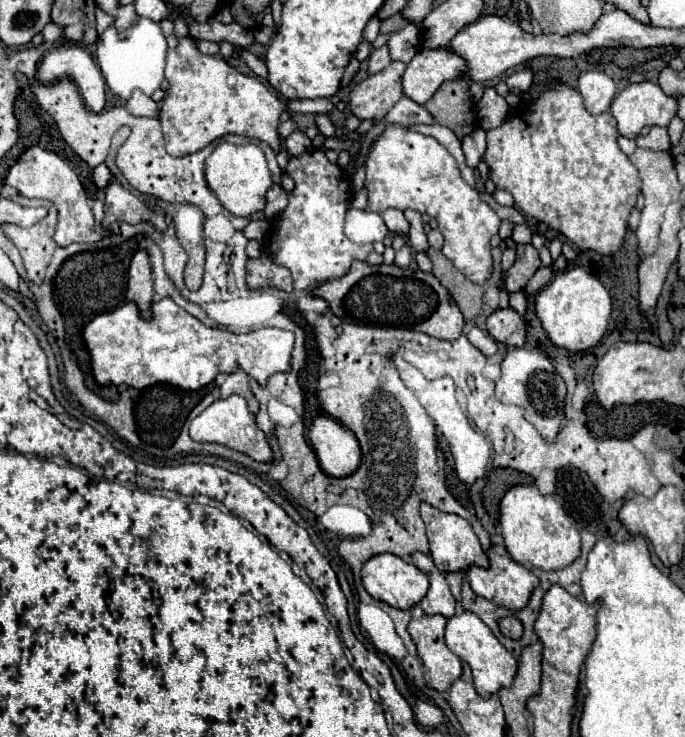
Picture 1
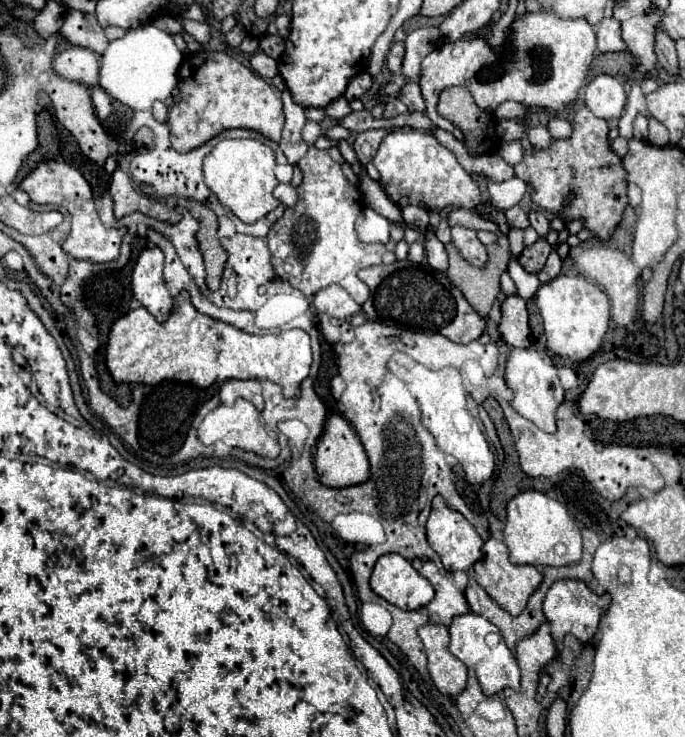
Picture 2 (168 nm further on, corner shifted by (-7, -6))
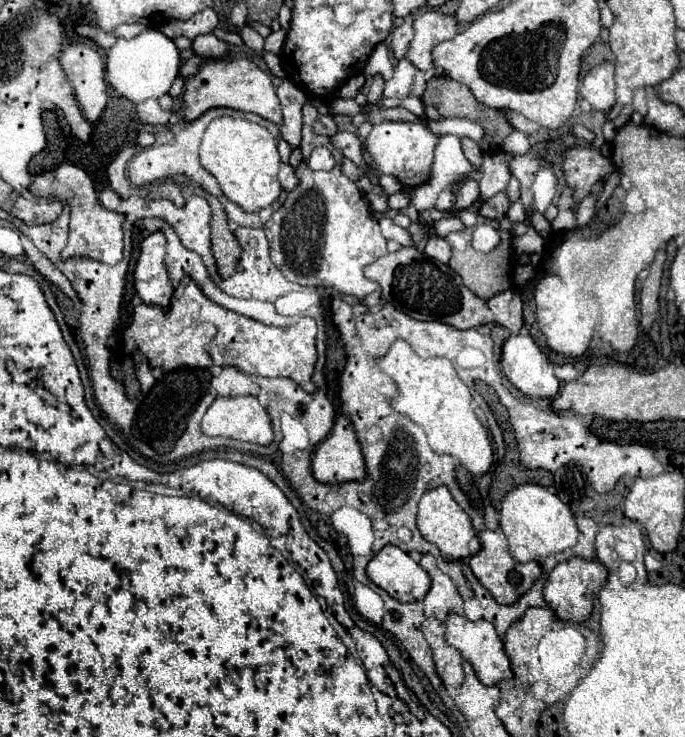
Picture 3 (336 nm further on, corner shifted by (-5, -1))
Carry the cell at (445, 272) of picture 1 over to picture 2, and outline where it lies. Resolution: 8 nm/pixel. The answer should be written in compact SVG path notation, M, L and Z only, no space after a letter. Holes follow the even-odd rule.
M499 235L495 243L487 245L487 253L489 253L489 261L485 267L475 267L471 263L467 263L461 253L457 251L457 247L453 243L447 243L447 253L449 253L449 269L447 269L447 277L451 277L451 281L463 291L463 295L467 297L467 301L473 305L473 309L481 315L487 317L491 305L495 303L495 299L501 293L501 285L499 285L499 277L501 273L507 269L507 261L511 259L511 251L509 251L509 241L505 235Z

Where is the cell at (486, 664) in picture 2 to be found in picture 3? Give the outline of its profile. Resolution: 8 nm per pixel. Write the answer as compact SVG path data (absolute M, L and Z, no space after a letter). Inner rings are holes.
M451 614L447 620L445 620L445 638L447 642L457 648L461 652L461 656L473 666L477 678L485 684L485 686L495 686L499 684L501 680L509 680L513 678L513 670L511 670L511 662L505 654L505 648L503 648L503 642L501 638L497 636L493 624L489 624L487 620L467 620L465 616L459 616L459 614Z

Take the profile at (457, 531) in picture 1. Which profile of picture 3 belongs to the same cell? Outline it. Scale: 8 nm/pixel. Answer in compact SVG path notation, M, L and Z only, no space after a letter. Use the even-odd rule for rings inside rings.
M439 486L439 488L423 494L423 498L419 502L419 512L417 512L417 528L427 542L431 542L439 548L443 560L465 560L465 558L477 554L481 548L477 536L475 536L475 530L471 526L471 518L451 498L451 492L445 486Z

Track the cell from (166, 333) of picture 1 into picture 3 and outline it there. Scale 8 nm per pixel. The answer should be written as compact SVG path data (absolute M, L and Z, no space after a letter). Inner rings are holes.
M187 280L175 290L167 310L153 304L139 304L133 310L131 324L123 332L123 354L139 350L147 358L149 368L161 368L163 372L181 366L233 366L253 376L285 376L297 382L305 392L315 392L311 382L317 360L315 332L317 326L313 318L303 318L287 328L275 328L225 310L207 300L193 280Z

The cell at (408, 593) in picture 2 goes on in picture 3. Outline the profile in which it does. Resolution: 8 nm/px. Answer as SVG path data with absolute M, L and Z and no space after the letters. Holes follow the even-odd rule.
M385 546L377 552L366 573L373 584L401 602L423 600L431 588L429 574L397 546Z

